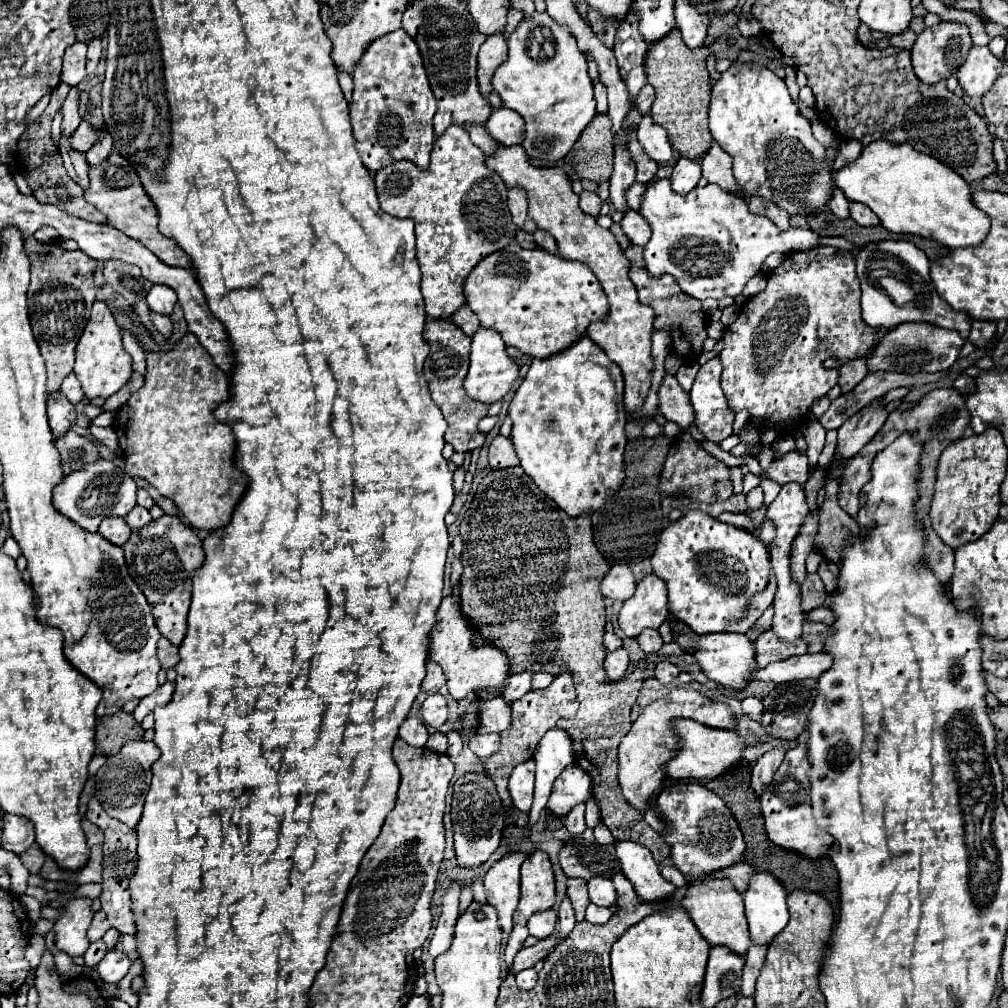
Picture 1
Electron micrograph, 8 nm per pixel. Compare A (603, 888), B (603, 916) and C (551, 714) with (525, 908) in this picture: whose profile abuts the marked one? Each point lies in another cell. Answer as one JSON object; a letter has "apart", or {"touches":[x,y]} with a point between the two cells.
{"A":"apart","B":"apart","C":"apart"}

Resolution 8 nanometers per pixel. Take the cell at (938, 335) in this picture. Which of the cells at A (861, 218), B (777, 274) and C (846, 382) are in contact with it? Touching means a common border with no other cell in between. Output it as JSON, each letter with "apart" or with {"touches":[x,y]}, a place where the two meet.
{"A":"apart","B":{"touches":[872,348]},"C":{"touches":[866,365]}}

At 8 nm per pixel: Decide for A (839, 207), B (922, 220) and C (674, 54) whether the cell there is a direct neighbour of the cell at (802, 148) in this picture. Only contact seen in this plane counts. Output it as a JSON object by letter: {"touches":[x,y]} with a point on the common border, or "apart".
{"A":{"touches":[830,195]},"B":{"touches":[833,179]},"C":{"touches":[708,112]}}

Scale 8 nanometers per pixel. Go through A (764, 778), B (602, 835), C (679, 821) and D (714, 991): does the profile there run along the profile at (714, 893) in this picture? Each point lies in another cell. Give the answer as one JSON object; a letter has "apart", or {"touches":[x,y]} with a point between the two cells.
{"A":"apart","B":"apart","C":{"touches":[702,876]},"D":{"touches":[728,949]}}

